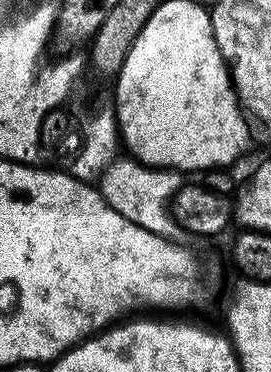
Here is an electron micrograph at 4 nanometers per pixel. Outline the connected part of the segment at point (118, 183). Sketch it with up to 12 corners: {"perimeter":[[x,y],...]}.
{"perimeter":[[135,158],[99,173],[100,193],[122,218],[175,237],[170,205],[181,173]]}

